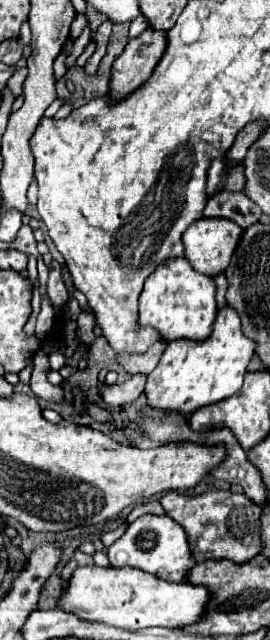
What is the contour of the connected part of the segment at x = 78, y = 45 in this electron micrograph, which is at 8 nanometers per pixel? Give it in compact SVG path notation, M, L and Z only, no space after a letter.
M87 27L75 41L73 41L73 53L69 55L69 59L67 59L67 67L71 67L73 63L75 63L75 59L83 53L83 49L85 49L85 45L89 43L89 39L91 39L91 29Z

